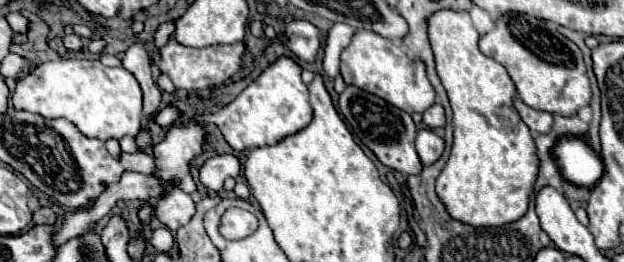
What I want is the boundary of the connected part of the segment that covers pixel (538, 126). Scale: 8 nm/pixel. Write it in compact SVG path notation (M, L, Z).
M515 98L515 108L521 116L521 120L529 126L531 132L539 132L539 134L549 134L553 128L553 116L549 112L539 112L529 108L521 98Z

